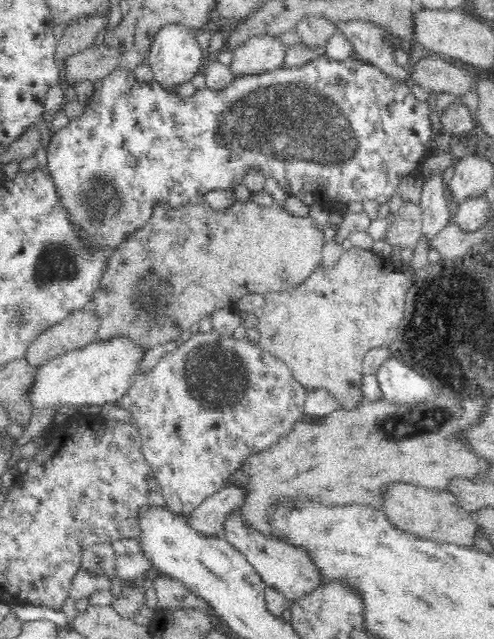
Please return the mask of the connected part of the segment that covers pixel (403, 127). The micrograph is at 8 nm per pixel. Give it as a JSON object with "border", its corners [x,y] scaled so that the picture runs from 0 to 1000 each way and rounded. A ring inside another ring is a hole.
{"border":[[[660,85],[628,99],[615,100],[613,103],[569,103],[569,106],[561,106],[557,110],[549,110],[549,113],[536,113],[532,116],[478,116],[472,119],[472,125],[451,138],[451,141],[427,141],[423,138],[399,138],[383,153],[366,153],[358,147],[342,146],[342,142],[334,142],[326,133],[318,133],[318,127],[310,125],[304,128],[277,127],[273,122],[271,113],[265,110],[257,110],[251,106],[237,106],[231,111],[225,111],[213,122],[200,125],[204,135],[200,139],[192,141],[184,153],[178,156],[180,163],[172,167],[172,175],[156,185],[156,188],[144,188],[136,197],[128,202],[119,203],[111,213],[101,214],[101,222],[97,228],[91,232],[97,244],[97,264],[105,280],[113,286],[115,300],[121,304],[126,310],[126,318],[136,324],[140,335],[144,335],[142,341],[166,357],[166,372],[176,376],[194,376],[194,379],[209,379],[221,390],[229,391],[229,388],[245,380],[253,371],[265,363],[285,357],[302,340],[310,336],[312,332],[328,327],[332,322],[360,326],[362,322],[374,321],[377,318],[389,316],[399,307],[411,307],[427,297],[433,296],[474,296],[480,290],[484,290],[492,282],[492,272],[504,266],[506,261],[518,260],[520,266],[532,268],[538,275],[549,275],[559,280],[567,294],[585,307],[599,307],[619,321],[642,321],[650,322],[656,327],[674,324],[674,313],[711,316],[711,313],[733,313],[741,316],[743,313],[761,313],[765,318],[783,318],[791,311],[791,307],[806,304],[808,290],[812,283],[824,275],[838,274],[846,271],[846,260],[856,254],[864,244],[868,244],[868,228],[874,219],[872,213],[874,200],[868,186],[868,180],[877,172],[868,169],[868,164],[858,153],[840,152],[840,149],[828,139],[828,133],[824,128],[820,130],[804,130],[804,127],[779,119],[779,114],[771,113],[767,106],[755,103],[751,99],[739,99],[739,95],[729,94],[723,89],[702,89],[700,92],[678,94],[676,91],[664,89]]]}

